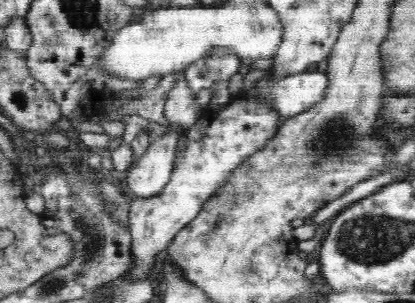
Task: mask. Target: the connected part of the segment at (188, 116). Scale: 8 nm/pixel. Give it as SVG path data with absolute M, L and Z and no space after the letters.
M185 80L179 82L171 91L163 110L163 117L169 123L177 122L185 125L185 128L190 127L197 120L195 114L199 109L196 101L191 99Z

